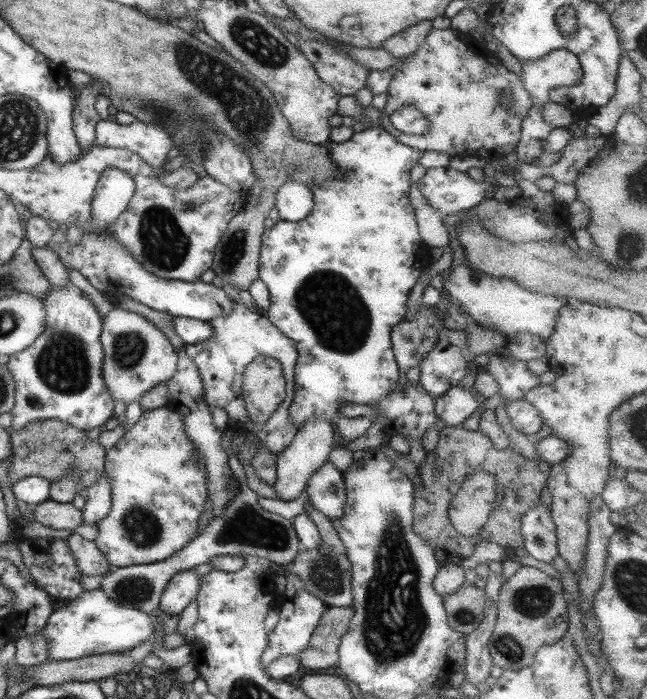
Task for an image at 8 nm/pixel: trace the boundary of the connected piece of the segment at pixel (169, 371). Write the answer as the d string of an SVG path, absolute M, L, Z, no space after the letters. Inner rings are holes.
M112 308L103 319L99 335L102 350L101 378L110 397L117 402L138 401L143 394L171 378L176 369L176 351L167 337L134 312Z

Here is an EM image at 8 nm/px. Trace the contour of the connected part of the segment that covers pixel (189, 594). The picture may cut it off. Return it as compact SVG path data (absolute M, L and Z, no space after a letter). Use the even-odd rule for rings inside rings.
M190 570L179 572L169 579L158 609L165 615L177 616L190 602L194 601L200 589L200 577Z

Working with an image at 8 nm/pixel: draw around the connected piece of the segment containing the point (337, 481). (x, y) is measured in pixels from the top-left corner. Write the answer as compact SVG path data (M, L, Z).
M332 460L313 473L304 490L313 509L329 521L339 519L343 515L345 486L342 474L333 465Z

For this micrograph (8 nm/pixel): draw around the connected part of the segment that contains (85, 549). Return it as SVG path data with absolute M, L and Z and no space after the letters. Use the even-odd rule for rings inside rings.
M69 534L65 545L71 551L71 557L77 565L77 571L84 576L105 576L111 570L107 559L99 553L93 542L83 540L77 534Z

